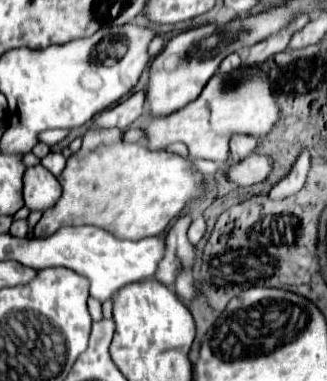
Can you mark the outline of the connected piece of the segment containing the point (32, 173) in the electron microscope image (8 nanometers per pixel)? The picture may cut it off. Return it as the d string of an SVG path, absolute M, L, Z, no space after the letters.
M44 166L28 168L24 174L24 206L30 212L46 212L50 206L56 206L56 202L62 196L60 182L56 176L48 174Z

